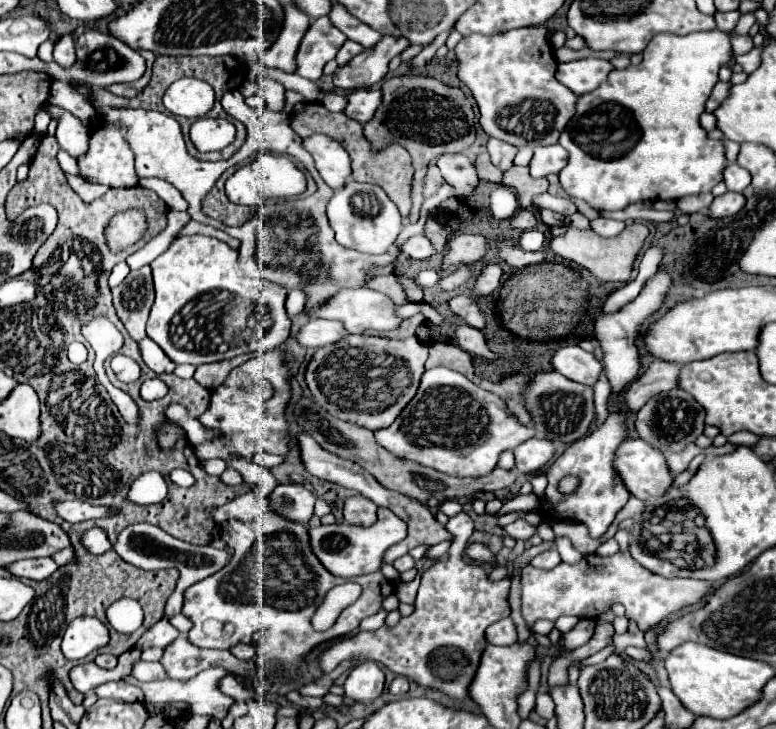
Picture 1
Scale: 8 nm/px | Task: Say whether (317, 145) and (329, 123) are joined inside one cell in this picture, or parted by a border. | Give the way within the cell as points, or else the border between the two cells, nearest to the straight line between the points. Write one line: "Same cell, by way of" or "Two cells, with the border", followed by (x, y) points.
Two cells, with the border (303, 137), (323, 134), (339, 142), (349, 154), (352, 167), (351, 177)

